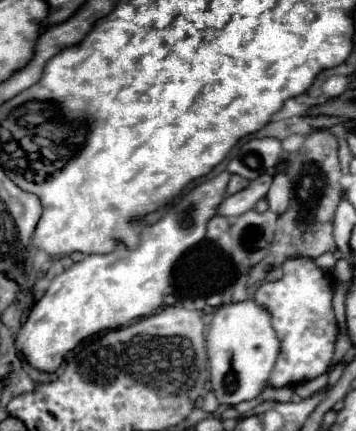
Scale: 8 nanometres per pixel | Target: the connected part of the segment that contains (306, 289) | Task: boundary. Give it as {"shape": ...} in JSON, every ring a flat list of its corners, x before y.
{"shape":[[291,259,283,265,283,277,279,281,263,283,253,297,271,311,273,329,281,339,281,353,273,367,269,385,281,389,285,385,311,381,325,373,331,363,337,339,337,321,331,307,333,279,323,275,315,261]]}

